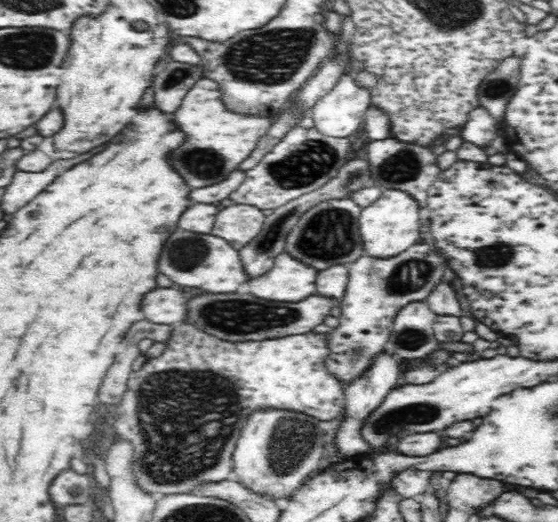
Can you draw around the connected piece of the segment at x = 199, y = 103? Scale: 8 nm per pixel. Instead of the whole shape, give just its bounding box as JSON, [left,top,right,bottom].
[170,77,272,189]

